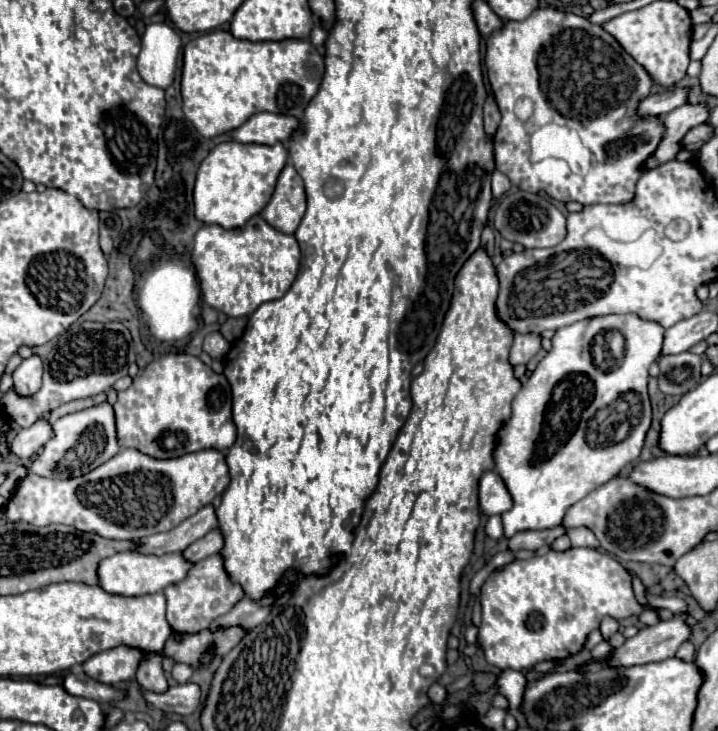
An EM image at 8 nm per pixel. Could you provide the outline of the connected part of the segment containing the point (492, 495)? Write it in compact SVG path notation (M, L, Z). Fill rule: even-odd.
M486 471L480 479L480 507L486 515L502 515L512 507L512 497L496 471Z

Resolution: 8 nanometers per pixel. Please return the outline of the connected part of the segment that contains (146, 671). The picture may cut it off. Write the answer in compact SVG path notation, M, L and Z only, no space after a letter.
M156 655L156 657L148 659L146 663L140 663L138 673L136 673L136 681L148 691L164 693L168 689L168 681L162 671L162 659Z

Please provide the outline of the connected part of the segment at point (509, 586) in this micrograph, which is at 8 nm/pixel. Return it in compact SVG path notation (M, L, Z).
M586 547L562 553L548 551L546 555L526 561L512 561L488 577L482 587L482 623L478 643L490 665L500 669L530 671L536 663L576 655L584 647L588 633L600 625L602 617L610 615L614 619L626 619L630 615L640 615L642 611L644 607L636 601L628 571L608 553Z

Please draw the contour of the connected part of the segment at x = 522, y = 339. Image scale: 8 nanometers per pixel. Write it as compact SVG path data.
M528 333L528 335L514 335L512 347L510 347L510 355L508 361L512 367L516 365L526 365L540 349L540 335L536 333Z

